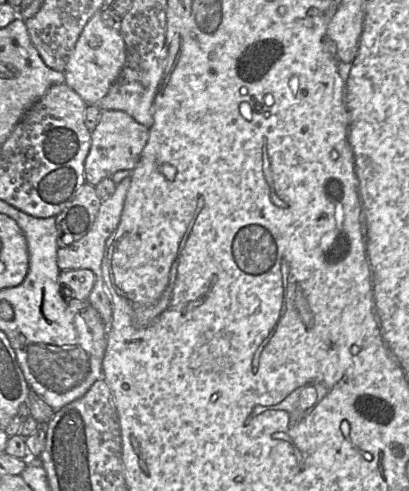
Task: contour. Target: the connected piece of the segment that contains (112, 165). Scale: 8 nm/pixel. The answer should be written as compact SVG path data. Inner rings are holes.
M102 110L91 132L91 146L85 159L86 182L95 186L120 170L133 170L140 160L149 138L149 128L119 110Z

